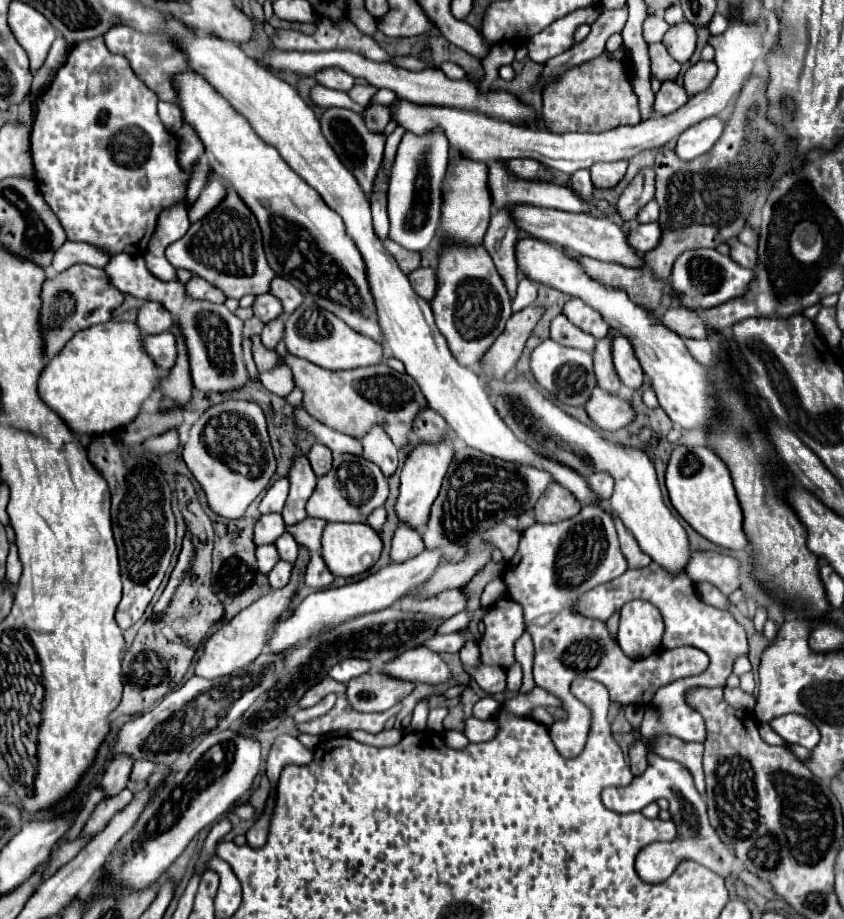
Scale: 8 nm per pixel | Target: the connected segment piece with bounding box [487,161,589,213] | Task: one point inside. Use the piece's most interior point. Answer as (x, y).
(505, 188)

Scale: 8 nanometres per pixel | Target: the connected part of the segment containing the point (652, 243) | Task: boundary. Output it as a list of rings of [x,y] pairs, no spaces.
[[[659,223],[635,225],[631,227],[627,239],[639,253],[649,253],[649,249],[655,249],[657,241],[661,241],[661,227]]]

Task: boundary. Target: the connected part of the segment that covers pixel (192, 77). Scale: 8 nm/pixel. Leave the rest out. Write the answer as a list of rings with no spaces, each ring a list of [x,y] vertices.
[[[185,71],[171,77],[179,107],[183,109],[183,121],[191,125],[199,137],[199,141],[205,147],[205,159],[213,167],[213,171],[231,183],[231,187],[239,193],[239,197],[247,203],[247,207],[253,211],[253,215],[259,221],[261,233],[263,233],[263,247],[269,261],[269,267],[279,275],[285,277],[291,285],[295,285],[305,301],[315,303],[333,315],[337,315],[341,321],[345,321],[351,329],[357,329],[357,333],[375,339],[383,345],[383,333],[377,325],[377,309],[373,307],[373,295],[369,293],[369,283],[365,277],[365,263],[361,261],[361,253],[355,245],[355,241],[345,233],[345,223],[341,217],[325,205],[321,195],[307,185],[293,169],[281,159],[277,149],[261,141],[257,133],[253,133],[253,127],[245,117],[241,117],[225,97],[221,97],[205,77]]]

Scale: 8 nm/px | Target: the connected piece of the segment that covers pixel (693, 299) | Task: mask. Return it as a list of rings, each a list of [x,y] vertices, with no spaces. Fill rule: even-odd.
[[[691,249],[679,255],[679,259],[673,265],[671,277],[673,289],[677,289],[683,295],[683,303],[679,305],[689,305],[693,309],[711,309],[731,299],[743,297],[749,291],[755,273],[751,269],[737,265],[729,255],[721,255],[717,249]],[[705,253],[709,253],[711,257],[707,259]]]

